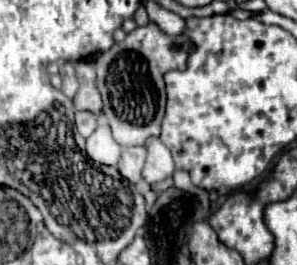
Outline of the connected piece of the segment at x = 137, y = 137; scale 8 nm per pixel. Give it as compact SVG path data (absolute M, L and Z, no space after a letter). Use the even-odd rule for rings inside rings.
M154 21L144 27L136 27L124 41L114 43L96 61L98 91L104 103L104 117L112 129L114 139L120 145L144 147L150 137L160 137L160 123L166 109L166 83L164 73L188 67L188 57L194 51L192 41L180 35L164 33Z

